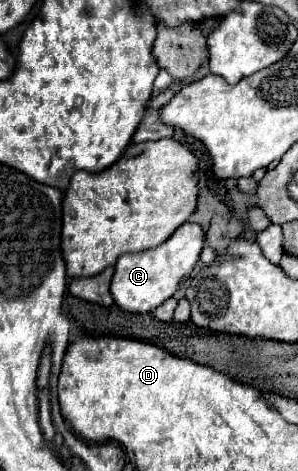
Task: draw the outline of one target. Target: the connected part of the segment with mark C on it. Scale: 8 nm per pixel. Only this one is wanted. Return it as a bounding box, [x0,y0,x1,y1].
[111,222,205,314]

